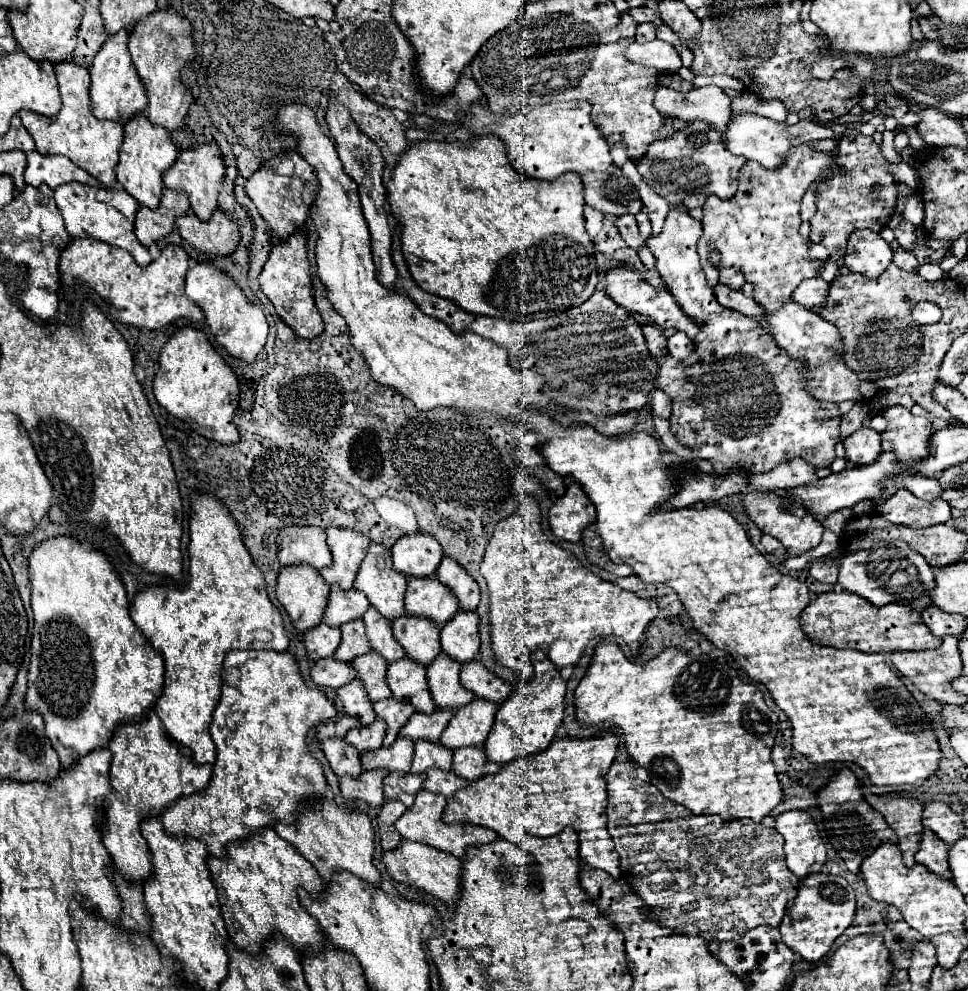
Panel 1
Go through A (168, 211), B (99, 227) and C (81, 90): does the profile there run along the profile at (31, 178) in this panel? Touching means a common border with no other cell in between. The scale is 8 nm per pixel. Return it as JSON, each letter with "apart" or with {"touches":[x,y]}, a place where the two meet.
{"A":"apart","B":{"touches":[78,182]},"C":{"touches":[71,162]}}

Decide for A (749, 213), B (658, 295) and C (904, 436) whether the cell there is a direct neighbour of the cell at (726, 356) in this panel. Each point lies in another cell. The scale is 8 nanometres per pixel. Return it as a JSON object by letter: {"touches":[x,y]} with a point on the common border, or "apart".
{"A":{"touches":[698,256]},"B":{"touches":[682,310]},"C":"apart"}

